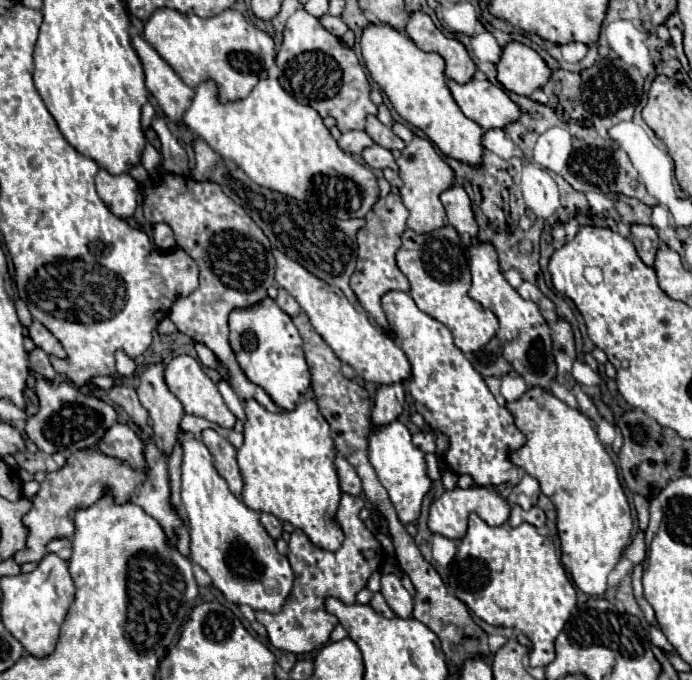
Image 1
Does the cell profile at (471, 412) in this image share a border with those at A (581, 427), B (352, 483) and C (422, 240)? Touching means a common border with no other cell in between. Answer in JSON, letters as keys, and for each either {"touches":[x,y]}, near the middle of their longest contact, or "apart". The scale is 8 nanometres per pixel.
{"A":{"touches":[522,435]},"B":"apart","C":{"touches":[438,321]}}

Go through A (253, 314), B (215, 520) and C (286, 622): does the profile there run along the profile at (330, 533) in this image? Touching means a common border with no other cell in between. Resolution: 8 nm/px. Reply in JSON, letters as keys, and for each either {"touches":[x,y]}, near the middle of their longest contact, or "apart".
{"A":{"touches":[294,406]},"B":{"touches":[249,507]},"C":{"touches":[339,526]}}

